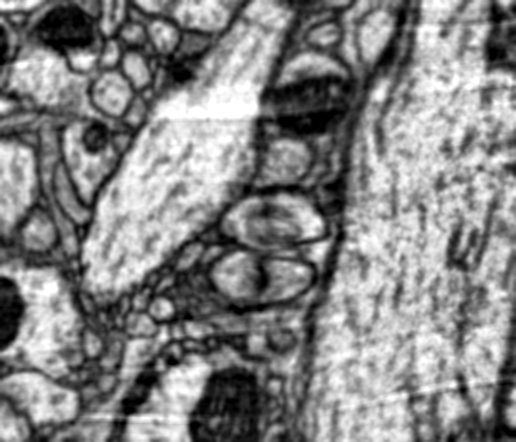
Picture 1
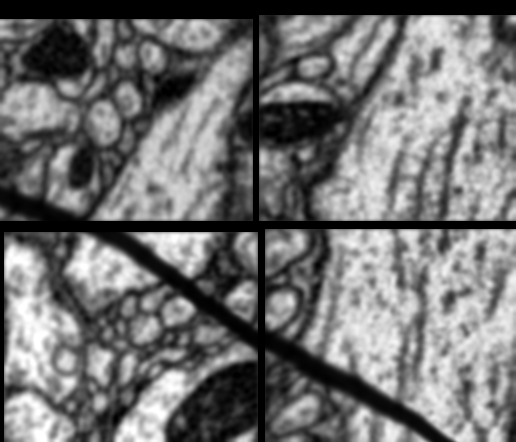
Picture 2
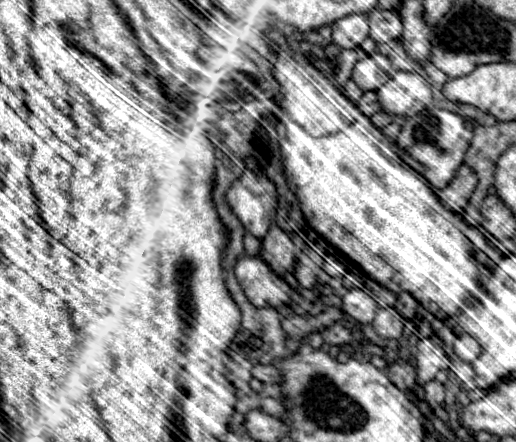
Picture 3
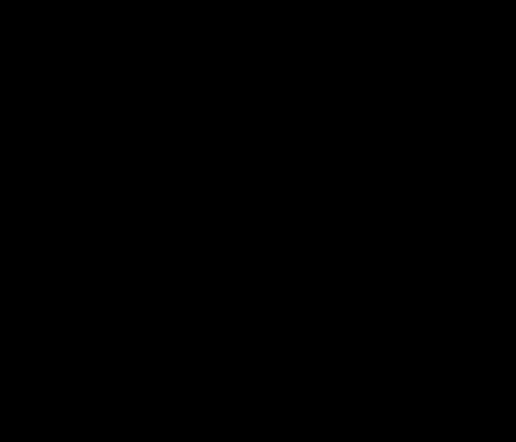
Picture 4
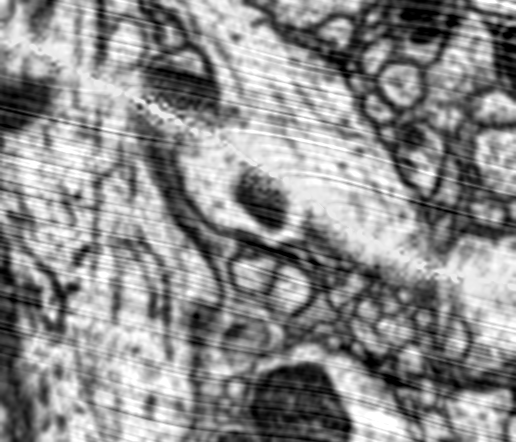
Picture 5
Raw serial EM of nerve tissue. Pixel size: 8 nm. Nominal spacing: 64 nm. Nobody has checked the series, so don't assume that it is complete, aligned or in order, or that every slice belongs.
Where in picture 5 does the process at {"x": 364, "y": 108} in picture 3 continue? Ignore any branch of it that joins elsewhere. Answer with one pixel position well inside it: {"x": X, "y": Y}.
{"x": 377, "y": 109}

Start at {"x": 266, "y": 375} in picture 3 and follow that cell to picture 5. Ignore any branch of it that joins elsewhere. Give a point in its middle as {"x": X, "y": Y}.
{"x": 237, "y": 387}

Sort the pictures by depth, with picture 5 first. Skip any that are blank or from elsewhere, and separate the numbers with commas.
5, 1, 2, 3

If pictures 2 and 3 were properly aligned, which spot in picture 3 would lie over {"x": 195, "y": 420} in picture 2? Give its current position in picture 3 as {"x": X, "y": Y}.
{"x": 337, "y": 408}

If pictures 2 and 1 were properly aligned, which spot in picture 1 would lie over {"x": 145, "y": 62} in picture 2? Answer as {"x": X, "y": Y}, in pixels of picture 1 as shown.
{"x": 155, "y": 43}

